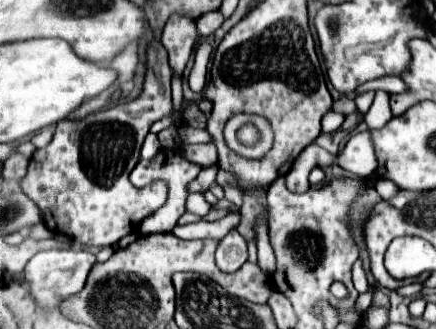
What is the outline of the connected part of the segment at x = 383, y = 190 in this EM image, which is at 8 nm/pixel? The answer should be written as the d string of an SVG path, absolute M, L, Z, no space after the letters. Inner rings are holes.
M379 178L375 183L375 189L383 200L389 200L398 190L394 182L389 179Z

